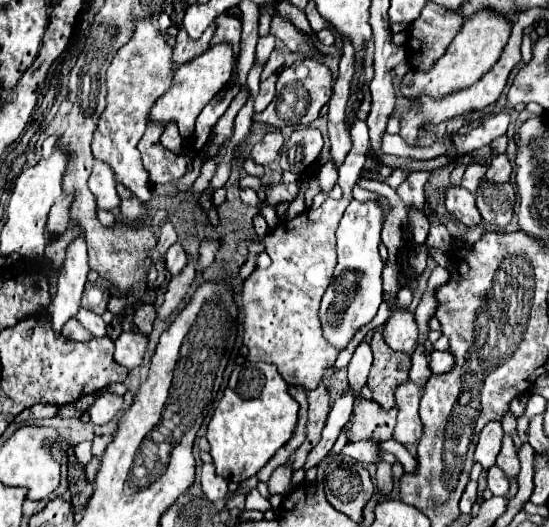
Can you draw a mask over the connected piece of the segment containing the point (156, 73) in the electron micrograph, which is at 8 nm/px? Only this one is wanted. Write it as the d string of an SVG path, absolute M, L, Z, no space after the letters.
M140 19L136 23L136 31L132 35L132 39L126 43L126 47L122 47L114 61L108 67L106 73L106 85L108 85L108 97L106 97L106 113L102 113L100 121L98 121L98 129L94 131L94 141L92 141L92 153L96 159L108 163L114 173L116 173L116 181L122 183L124 187L128 187L142 203L148 203L152 193L150 193L150 179L148 179L148 171L140 165L140 153L136 149L140 137L144 135L144 125L148 121L150 109L152 105L170 89L172 85L172 47L166 45L164 35L160 33L160 29L150 21L150 19Z

